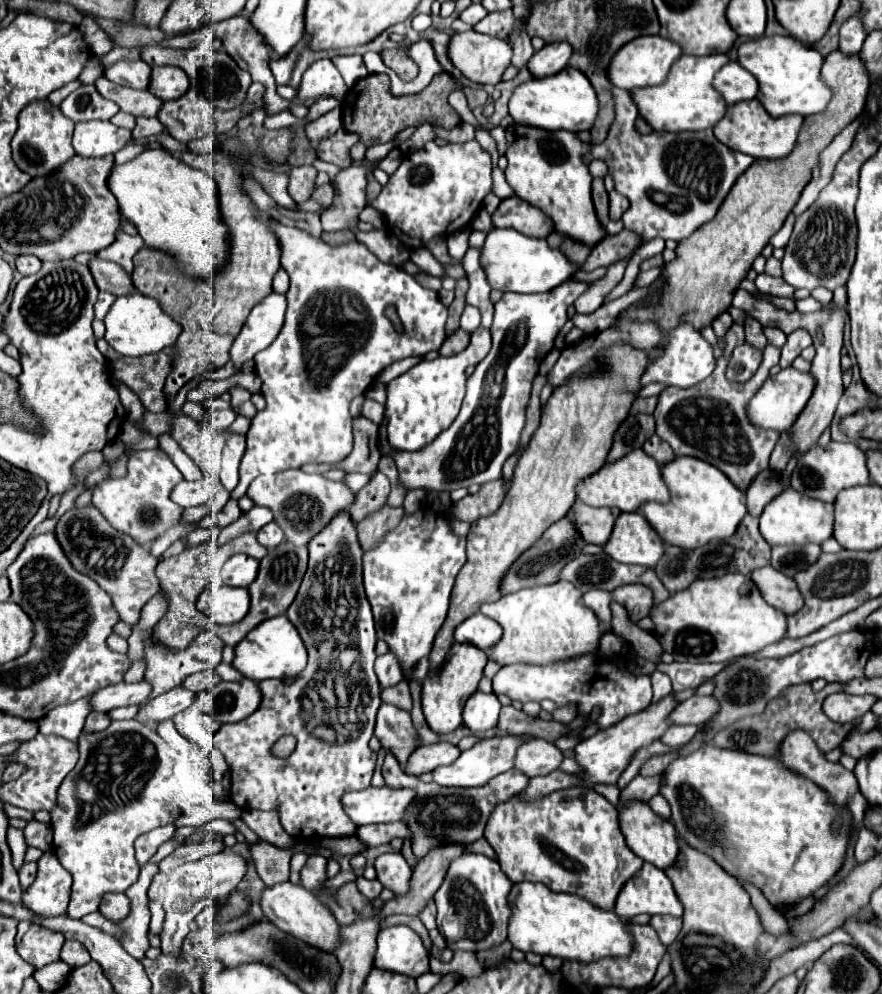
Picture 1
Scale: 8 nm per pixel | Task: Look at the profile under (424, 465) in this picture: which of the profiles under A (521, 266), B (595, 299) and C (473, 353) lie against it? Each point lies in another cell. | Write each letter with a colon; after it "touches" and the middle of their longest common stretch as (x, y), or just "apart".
A: touches (540, 292)
B: touches (582, 293)
C: touches (442, 430)

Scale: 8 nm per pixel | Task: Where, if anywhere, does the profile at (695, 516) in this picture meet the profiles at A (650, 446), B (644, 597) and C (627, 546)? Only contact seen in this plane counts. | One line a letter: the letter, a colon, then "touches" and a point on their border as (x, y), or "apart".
A: touches (669, 462)
B: apart
C: touches (651, 526)

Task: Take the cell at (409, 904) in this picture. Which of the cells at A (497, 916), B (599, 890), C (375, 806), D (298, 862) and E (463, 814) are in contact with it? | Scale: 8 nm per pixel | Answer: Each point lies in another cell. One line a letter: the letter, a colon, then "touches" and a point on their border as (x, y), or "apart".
A: touches (445, 873)
B: apart
C: apart
D: apart
E: touches (443, 844)

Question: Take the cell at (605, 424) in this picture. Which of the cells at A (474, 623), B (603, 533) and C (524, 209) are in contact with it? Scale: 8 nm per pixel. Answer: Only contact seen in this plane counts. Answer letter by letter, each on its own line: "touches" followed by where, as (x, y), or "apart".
A: touches (460, 623)
B: touches (571, 507)
C: apart

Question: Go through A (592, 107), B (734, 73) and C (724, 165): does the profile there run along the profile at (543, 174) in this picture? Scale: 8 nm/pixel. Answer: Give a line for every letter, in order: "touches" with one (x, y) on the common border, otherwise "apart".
A: touches (544, 128)
B: apart
C: touches (583, 155)

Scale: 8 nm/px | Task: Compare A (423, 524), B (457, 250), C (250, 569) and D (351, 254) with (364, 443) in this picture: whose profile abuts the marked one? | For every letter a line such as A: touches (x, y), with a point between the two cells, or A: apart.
A: apart
B: apart
C: apart
D: touches (353, 443)

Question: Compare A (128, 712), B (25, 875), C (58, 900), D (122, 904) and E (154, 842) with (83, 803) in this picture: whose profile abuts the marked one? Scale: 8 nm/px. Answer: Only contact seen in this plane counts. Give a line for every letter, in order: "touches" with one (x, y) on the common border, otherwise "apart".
A: touches (123, 719)
B: apart
C: touches (68, 873)
D: touches (107, 893)
E: touches (141, 835)

